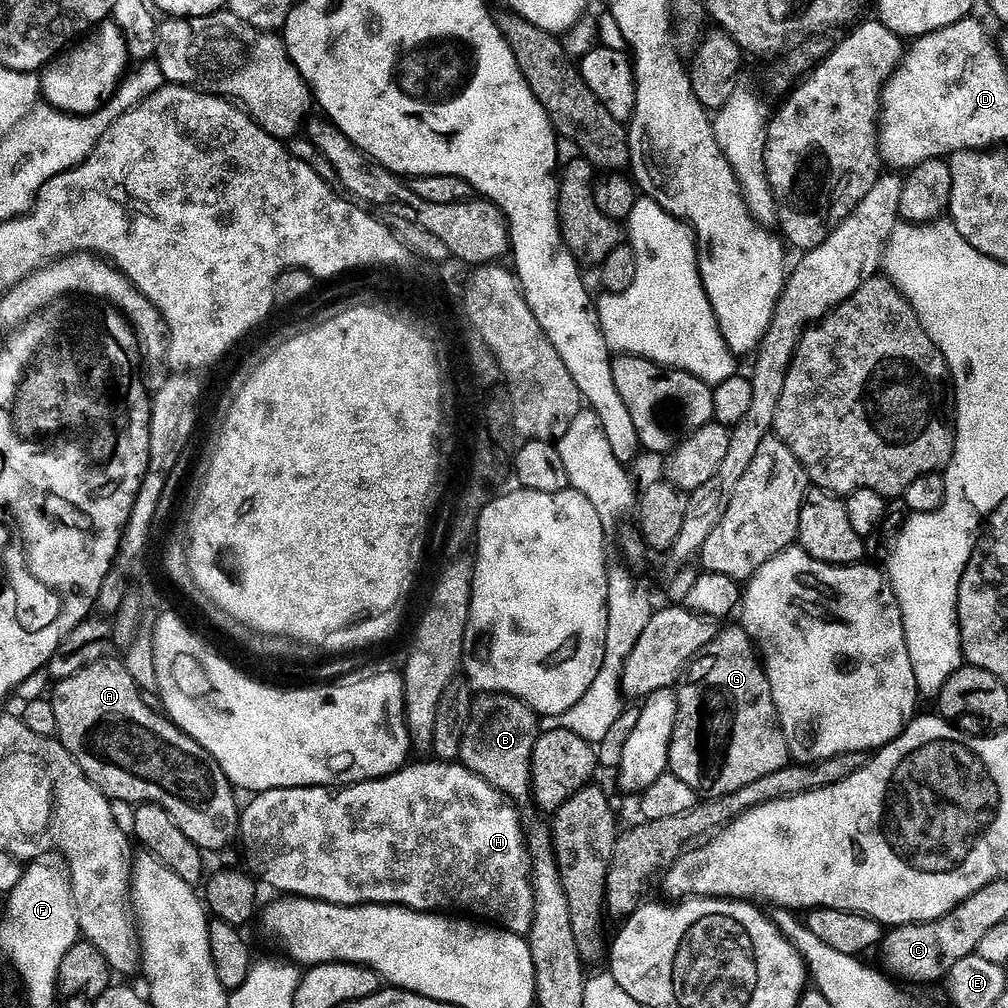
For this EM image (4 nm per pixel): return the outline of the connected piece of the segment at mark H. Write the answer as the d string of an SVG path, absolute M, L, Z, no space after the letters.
M435 758L429 759L429 764L409 763L394 773L393 776L383 776L380 780L367 780L361 784L349 784L347 788L333 791L331 788L275 788L265 792L255 793L247 805L243 805L240 814L239 843L244 843L244 856L248 859L247 871L261 885L269 884L277 888L277 893L289 896L305 896L311 900L321 900L331 904L378 904L381 903L380 883L388 876L389 897L396 898L400 892L400 880L417 880L408 888L407 903L417 909L444 910L448 900L456 908L472 918L479 918L492 926L499 926L503 931L513 932L516 936L527 937L535 918L535 898L532 889L533 861L530 852L524 849L524 828L520 825L520 816L515 812L503 793L492 788L478 774L474 774L459 762L444 763Z

